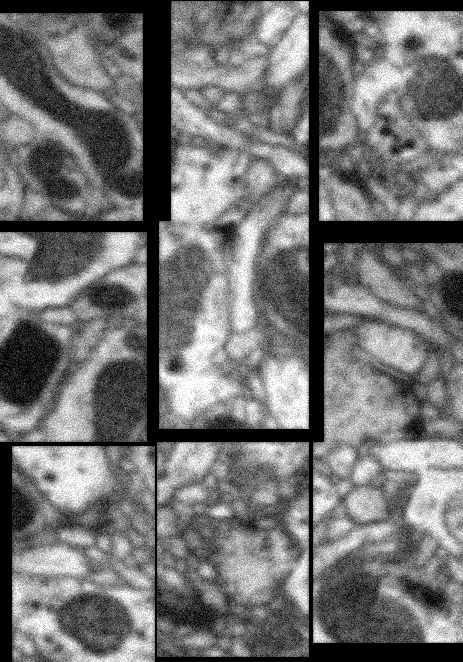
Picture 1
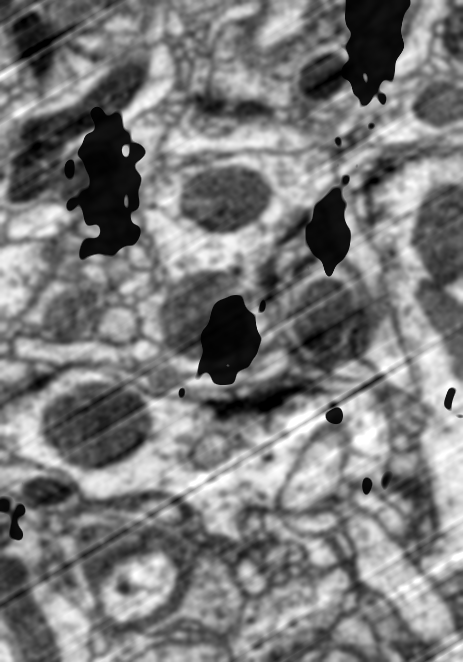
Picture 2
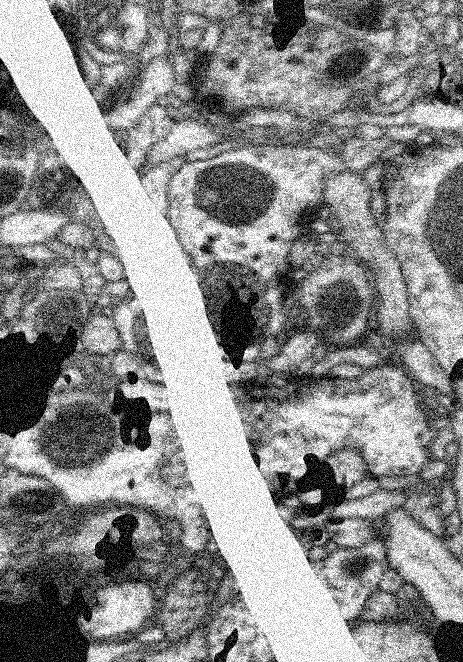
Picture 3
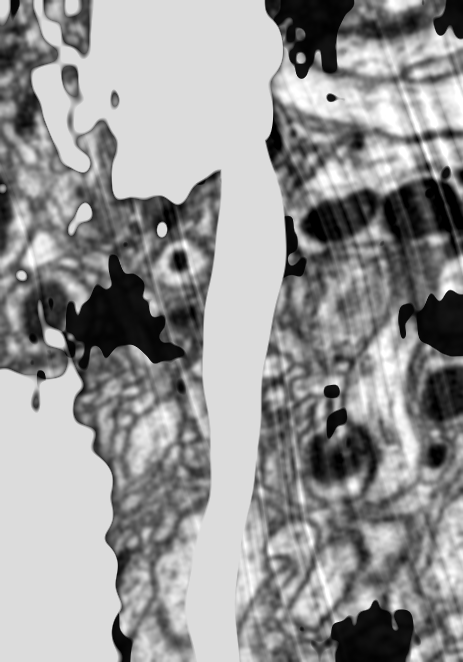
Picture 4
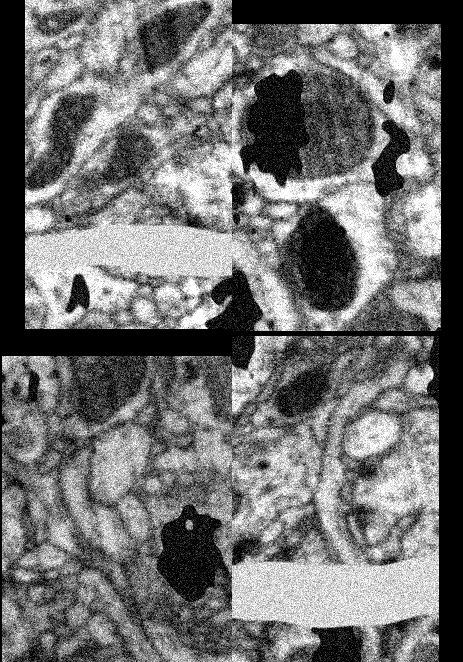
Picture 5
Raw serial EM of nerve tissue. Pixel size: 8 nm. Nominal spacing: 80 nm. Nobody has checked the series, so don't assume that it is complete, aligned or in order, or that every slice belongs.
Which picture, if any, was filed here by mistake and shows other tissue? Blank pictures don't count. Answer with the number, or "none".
4

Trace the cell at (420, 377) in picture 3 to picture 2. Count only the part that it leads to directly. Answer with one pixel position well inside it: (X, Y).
(383, 350)

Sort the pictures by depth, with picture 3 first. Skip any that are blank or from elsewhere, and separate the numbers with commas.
3, 2, 1, 5

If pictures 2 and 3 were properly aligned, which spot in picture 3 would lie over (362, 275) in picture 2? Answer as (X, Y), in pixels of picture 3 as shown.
(381, 266)

